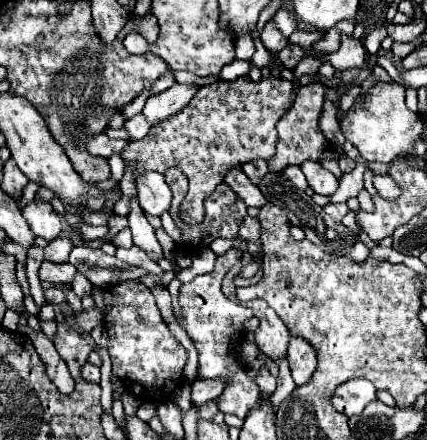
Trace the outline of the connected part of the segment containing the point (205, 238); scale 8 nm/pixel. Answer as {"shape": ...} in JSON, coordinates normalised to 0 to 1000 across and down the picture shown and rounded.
{"shape":[[[515,416],[496,448],[487,448],[482,457],[478,507],[431,511],[407,475],[398,475],[398,489],[417,520],[426,525],[426,548],[412,557],[412,570],[450,575],[487,561],[511,539],[520,543],[557,539],[557,516],[576,493],[576,466],[529,416]]]}

